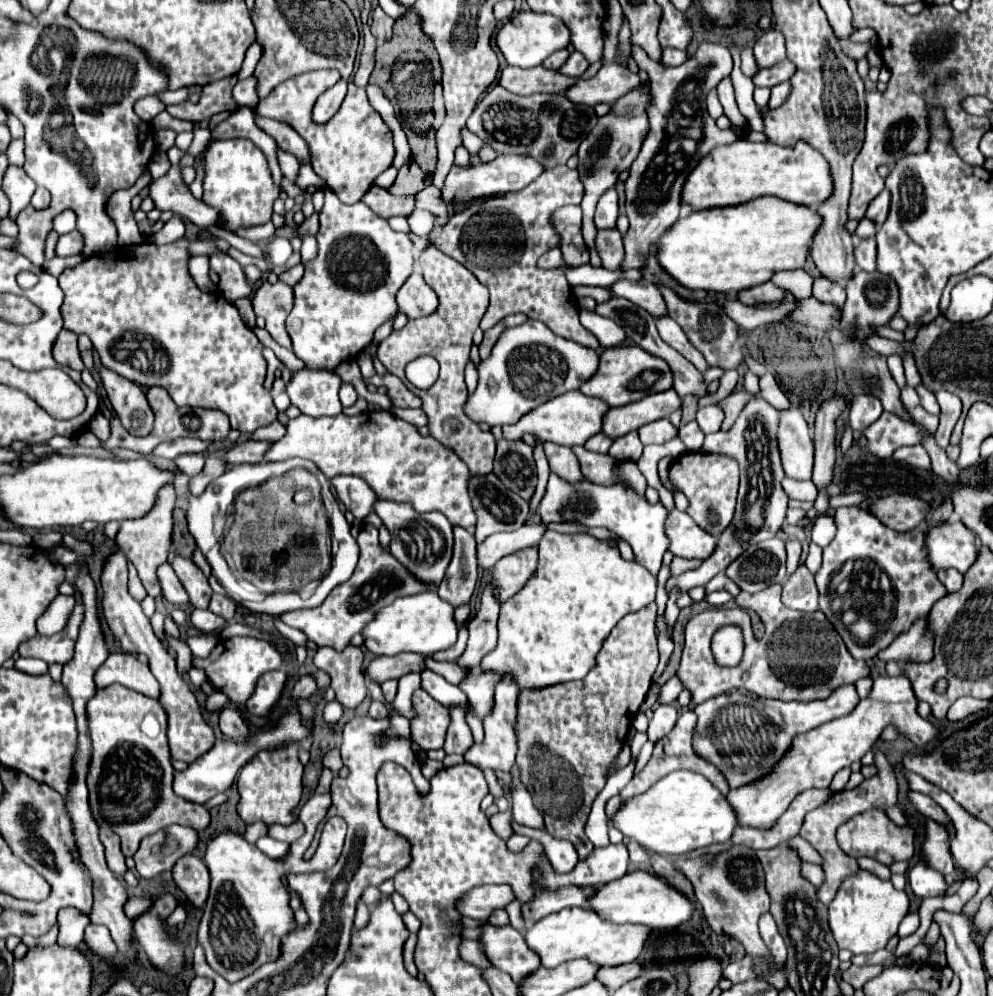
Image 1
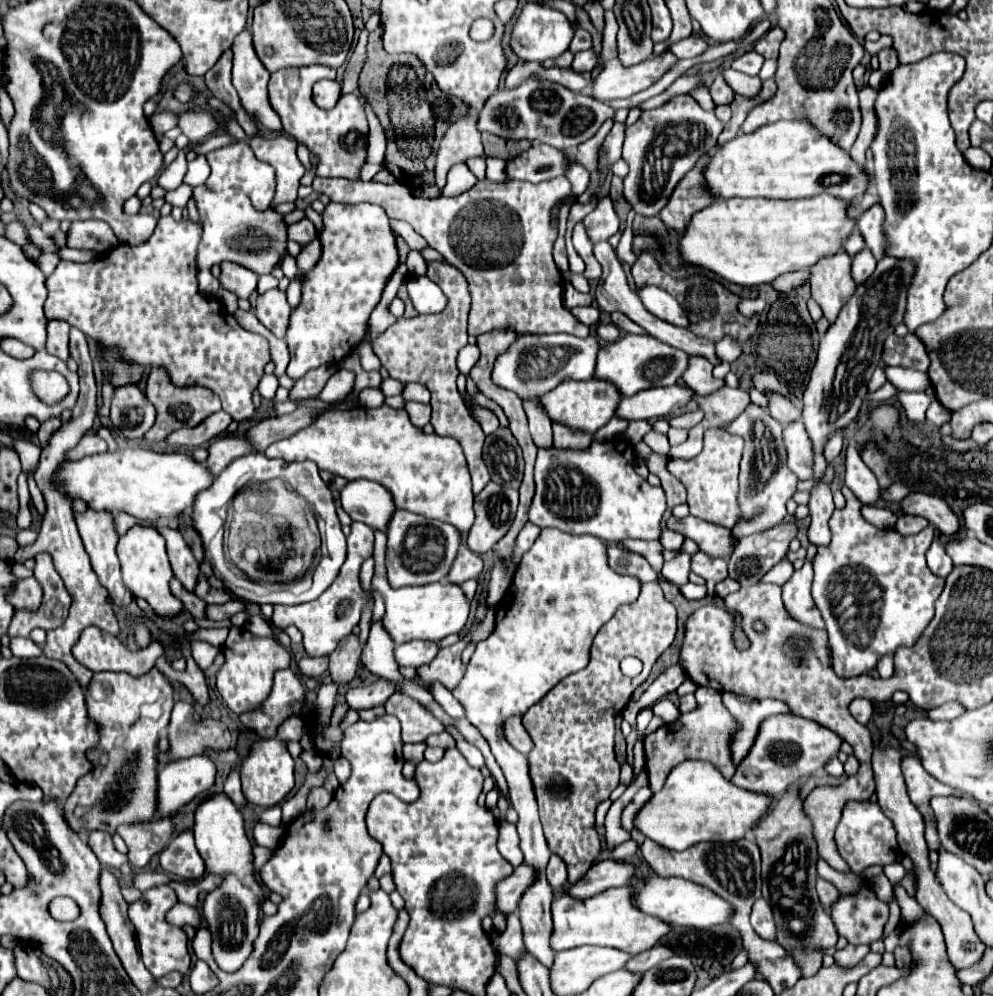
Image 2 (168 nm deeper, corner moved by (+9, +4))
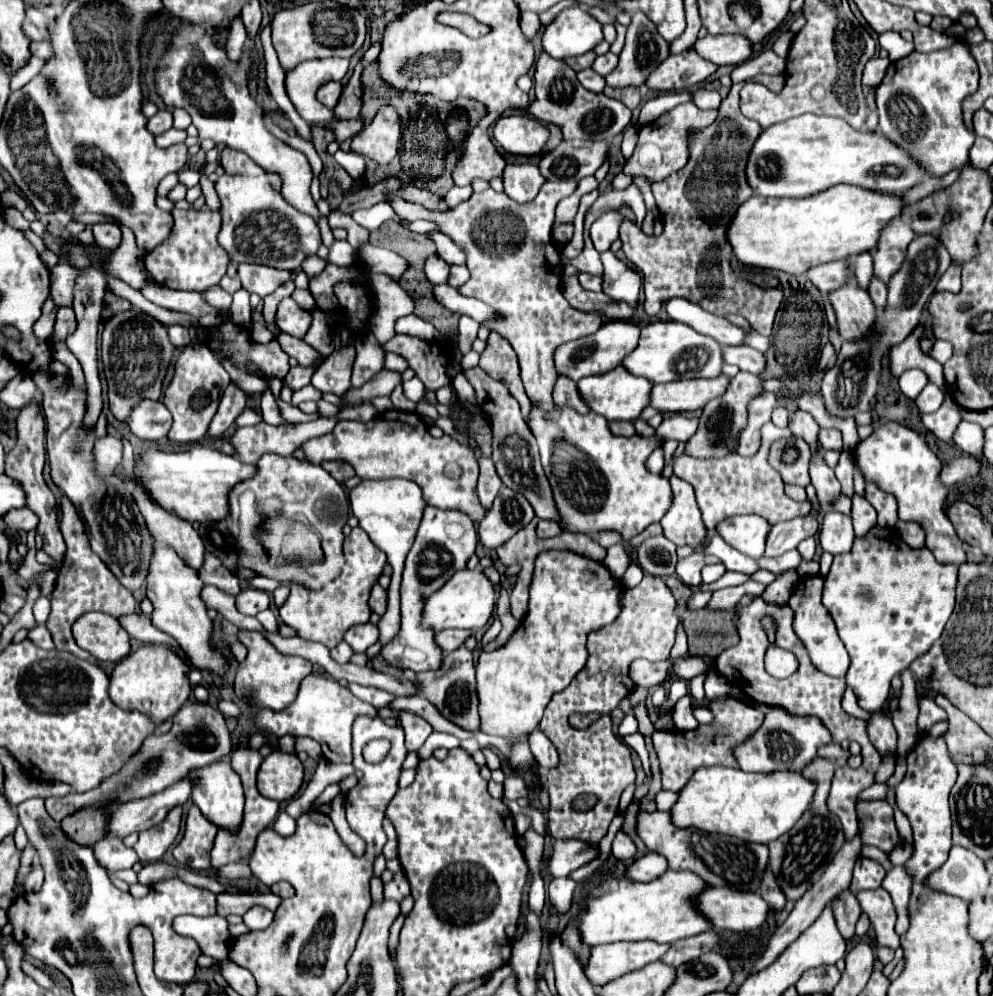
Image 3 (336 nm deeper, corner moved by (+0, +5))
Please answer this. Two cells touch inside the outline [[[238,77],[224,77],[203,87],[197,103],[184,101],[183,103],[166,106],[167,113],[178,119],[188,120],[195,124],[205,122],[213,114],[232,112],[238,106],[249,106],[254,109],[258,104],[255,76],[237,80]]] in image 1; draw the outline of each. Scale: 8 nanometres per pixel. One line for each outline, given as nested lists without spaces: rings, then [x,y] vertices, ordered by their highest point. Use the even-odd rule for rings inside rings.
[[[224,77],[214,83],[208,83],[203,87],[197,103],[184,101],[183,103],[166,106],[167,113],[178,119],[188,120],[195,124],[205,122],[213,114],[221,112],[232,112],[238,108],[232,99],[232,89],[238,82],[238,77]]]
[[[255,76],[240,80],[232,89],[232,99],[238,106],[249,106],[254,109],[258,104],[256,87],[258,86]]]

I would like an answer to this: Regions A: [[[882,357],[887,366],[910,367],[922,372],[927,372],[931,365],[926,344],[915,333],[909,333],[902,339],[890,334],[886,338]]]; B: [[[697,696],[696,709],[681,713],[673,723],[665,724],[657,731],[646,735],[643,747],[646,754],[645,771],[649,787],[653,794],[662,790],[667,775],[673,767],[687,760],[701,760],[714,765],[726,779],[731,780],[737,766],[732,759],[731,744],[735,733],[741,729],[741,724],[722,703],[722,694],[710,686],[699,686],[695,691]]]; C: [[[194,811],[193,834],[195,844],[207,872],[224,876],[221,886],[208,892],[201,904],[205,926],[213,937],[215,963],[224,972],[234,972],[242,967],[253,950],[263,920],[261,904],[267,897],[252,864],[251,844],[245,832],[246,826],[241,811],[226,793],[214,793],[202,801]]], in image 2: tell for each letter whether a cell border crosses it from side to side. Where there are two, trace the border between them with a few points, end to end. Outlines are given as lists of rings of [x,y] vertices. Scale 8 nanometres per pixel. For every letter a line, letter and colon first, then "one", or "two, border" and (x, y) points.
A: one
B: one
C: one

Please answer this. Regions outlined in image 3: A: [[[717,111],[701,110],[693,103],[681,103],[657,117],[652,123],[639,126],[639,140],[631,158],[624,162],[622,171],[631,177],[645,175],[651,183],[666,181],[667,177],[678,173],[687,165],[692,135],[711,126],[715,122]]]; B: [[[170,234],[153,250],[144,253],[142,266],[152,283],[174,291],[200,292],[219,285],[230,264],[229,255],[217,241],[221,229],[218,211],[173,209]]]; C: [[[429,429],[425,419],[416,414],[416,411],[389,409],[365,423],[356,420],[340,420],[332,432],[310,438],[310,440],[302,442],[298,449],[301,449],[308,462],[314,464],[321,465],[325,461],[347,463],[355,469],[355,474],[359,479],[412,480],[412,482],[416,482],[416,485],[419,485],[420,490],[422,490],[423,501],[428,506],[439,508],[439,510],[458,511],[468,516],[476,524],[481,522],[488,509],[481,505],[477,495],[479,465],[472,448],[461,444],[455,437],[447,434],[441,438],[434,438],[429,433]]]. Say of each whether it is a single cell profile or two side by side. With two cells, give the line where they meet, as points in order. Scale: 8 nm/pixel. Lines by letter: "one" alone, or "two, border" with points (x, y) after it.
A: one
B: one
C: one

